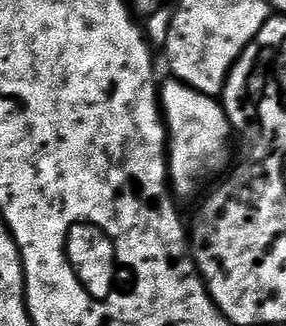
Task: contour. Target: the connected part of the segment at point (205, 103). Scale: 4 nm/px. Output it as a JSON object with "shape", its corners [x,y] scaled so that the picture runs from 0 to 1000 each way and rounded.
{"shape":[[[591,239],[556,270],[563,340],[584,396],[591,561],[608,604],[675,601],[808,479],[808,396],[783,328],[748,298],[713,294],[640,248]]]}

